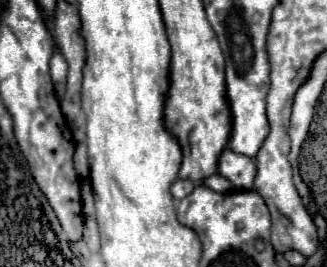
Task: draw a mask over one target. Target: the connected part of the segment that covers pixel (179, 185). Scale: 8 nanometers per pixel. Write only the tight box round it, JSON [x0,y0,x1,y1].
[170,178,194,200]

